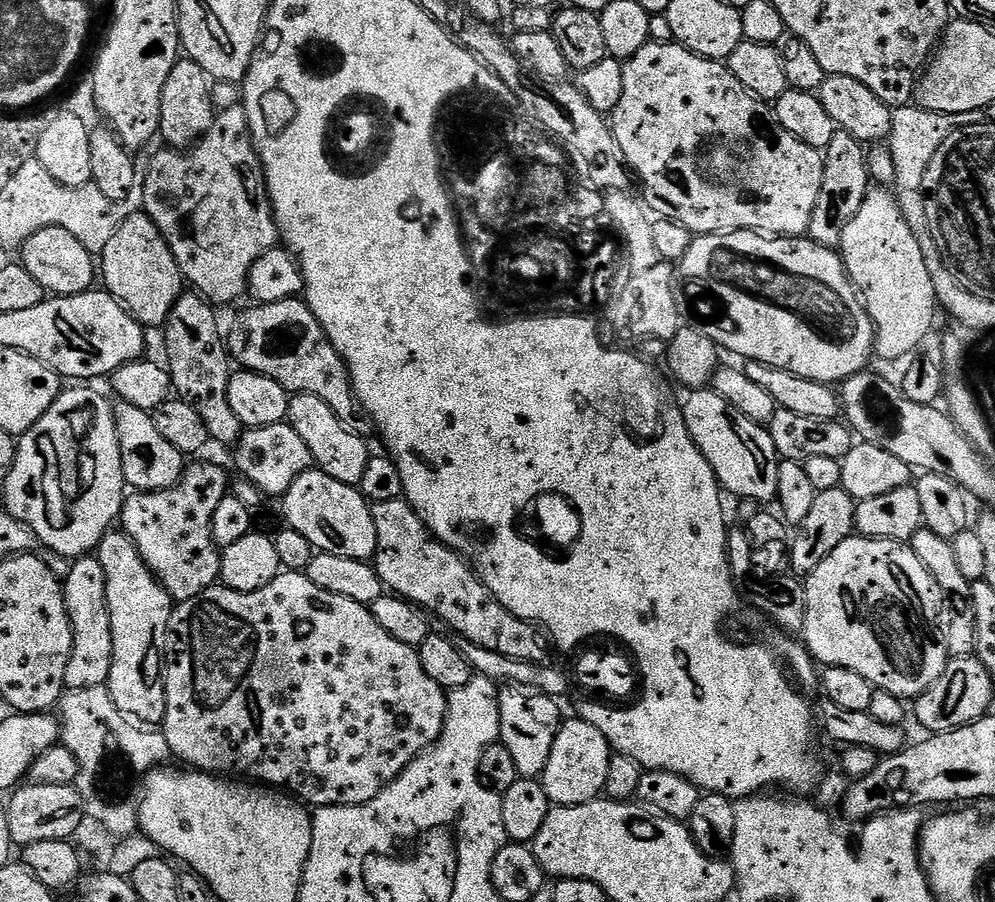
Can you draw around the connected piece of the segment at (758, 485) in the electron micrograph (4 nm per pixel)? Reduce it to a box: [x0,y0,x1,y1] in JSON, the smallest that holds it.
[682,387,781,501]

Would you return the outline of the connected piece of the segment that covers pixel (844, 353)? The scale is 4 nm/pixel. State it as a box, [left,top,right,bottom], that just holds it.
[678,230,876,386]

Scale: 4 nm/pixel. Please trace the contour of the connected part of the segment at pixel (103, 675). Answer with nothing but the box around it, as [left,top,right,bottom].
[62,555,114,690]

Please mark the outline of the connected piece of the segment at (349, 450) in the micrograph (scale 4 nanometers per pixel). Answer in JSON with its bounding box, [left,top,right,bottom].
[286,392,370,485]

